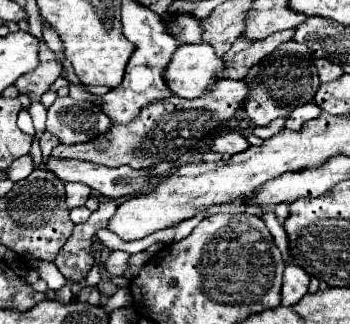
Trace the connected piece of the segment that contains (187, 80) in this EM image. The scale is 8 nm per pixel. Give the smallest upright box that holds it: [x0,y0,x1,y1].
[166,43,226,99]

